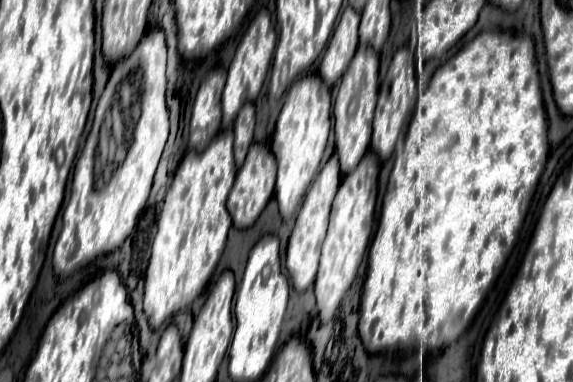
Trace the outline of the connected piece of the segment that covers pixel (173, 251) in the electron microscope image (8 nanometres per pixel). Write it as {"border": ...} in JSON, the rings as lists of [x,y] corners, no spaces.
{"border":[[[221,129],[205,151],[187,151],[179,163],[157,223],[145,275],[143,309],[153,329],[171,319],[175,311],[191,309],[191,303],[215,273],[231,227],[225,195],[233,185],[235,173],[231,129]]]}

